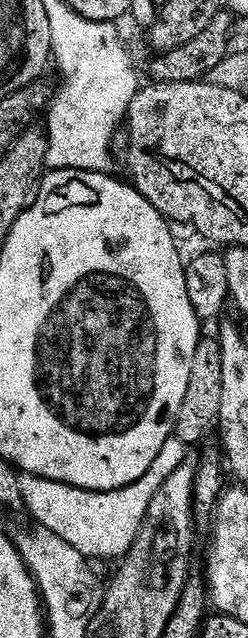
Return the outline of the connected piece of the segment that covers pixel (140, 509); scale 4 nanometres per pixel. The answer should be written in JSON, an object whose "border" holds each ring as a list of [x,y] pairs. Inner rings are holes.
{"border":[[[175,436],[169,438],[167,444],[163,444],[163,452],[155,456],[155,464],[151,464],[151,468],[147,468],[147,472],[135,480],[135,484],[118,490],[84,490],[22,473],[19,477],[21,501],[40,529],[55,532],[55,536],[63,536],[63,540],[67,540],[67,544],[71,544],[71,548],[75,548],[75,552],[79,552],[86,560],[121,560],[135,544],[147,510],[151,508],[151,500],[155,500],[155,492],[159,492],[159,488],[163,488],[163,480],[167,480],[167,476],[171,476],[171,472],[175,472],[175,468],[187,460],[185,453],[187,447],[183,440]]]}

